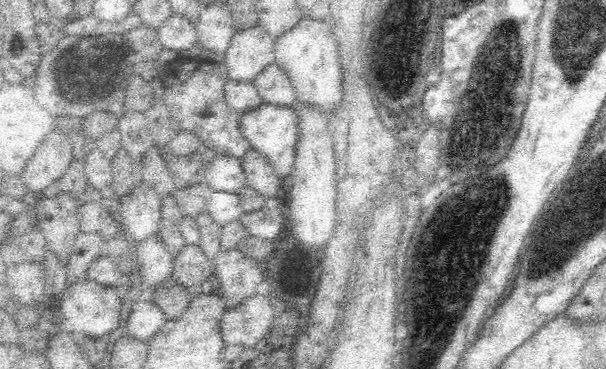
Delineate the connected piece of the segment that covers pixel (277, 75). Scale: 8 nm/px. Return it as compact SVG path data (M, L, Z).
M277 64L267 66L254 82L265 103L275 106L294 106L296 103L295 87Z

